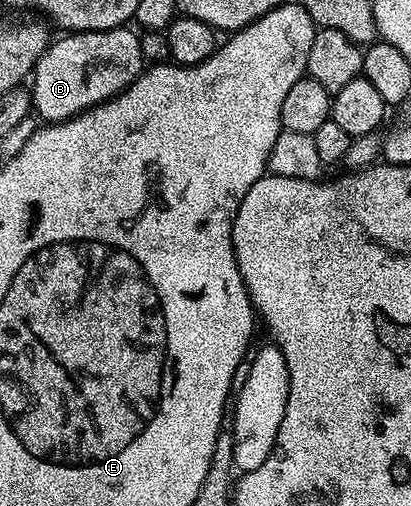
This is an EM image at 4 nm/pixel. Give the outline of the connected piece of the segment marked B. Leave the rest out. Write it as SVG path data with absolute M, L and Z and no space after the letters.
M115 30L67 32L62 38L51 40L34 65L28 88L32 109L46 123L66 121L83 109L99 105L109 97L123 93L137 79L144 68L144 58L138 47L114 49Z

